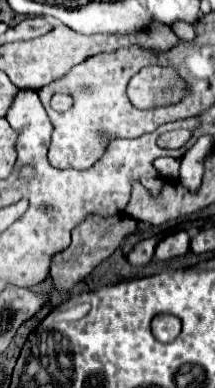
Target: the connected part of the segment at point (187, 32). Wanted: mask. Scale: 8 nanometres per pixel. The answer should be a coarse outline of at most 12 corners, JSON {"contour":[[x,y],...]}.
{"contour":[[176,21],[171,28],[179,39],[195,37],[193,27]]}

